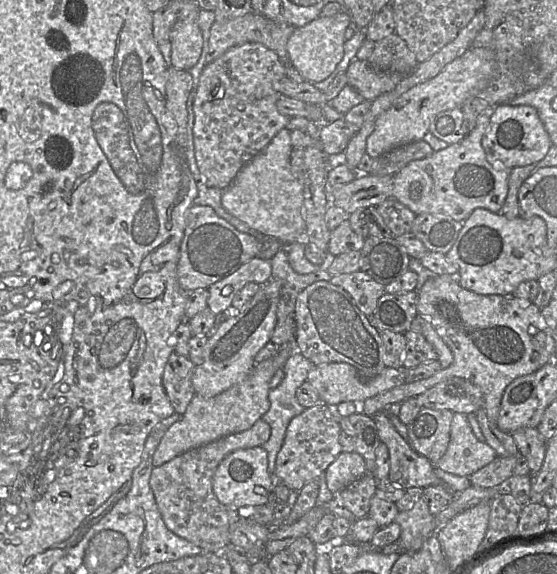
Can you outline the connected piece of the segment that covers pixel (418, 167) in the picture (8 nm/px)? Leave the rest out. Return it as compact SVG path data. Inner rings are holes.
M488 107L481 113L475 127L458 143L434 151L429 157L414 160L392 175L375 176L372 174L358 174L349 183L329 185L326 180L326 196L328 206L334 205L342 208L348 215L357 209L377 206L387 198L395 198L407 206L416 215L432 214L439 217L449 217L456 221L464 222L477 208L484 208L493 213L500 213L508 194L509 170L498 169L490 164L482 146L482 138L489 126L490 116L494 107Z

